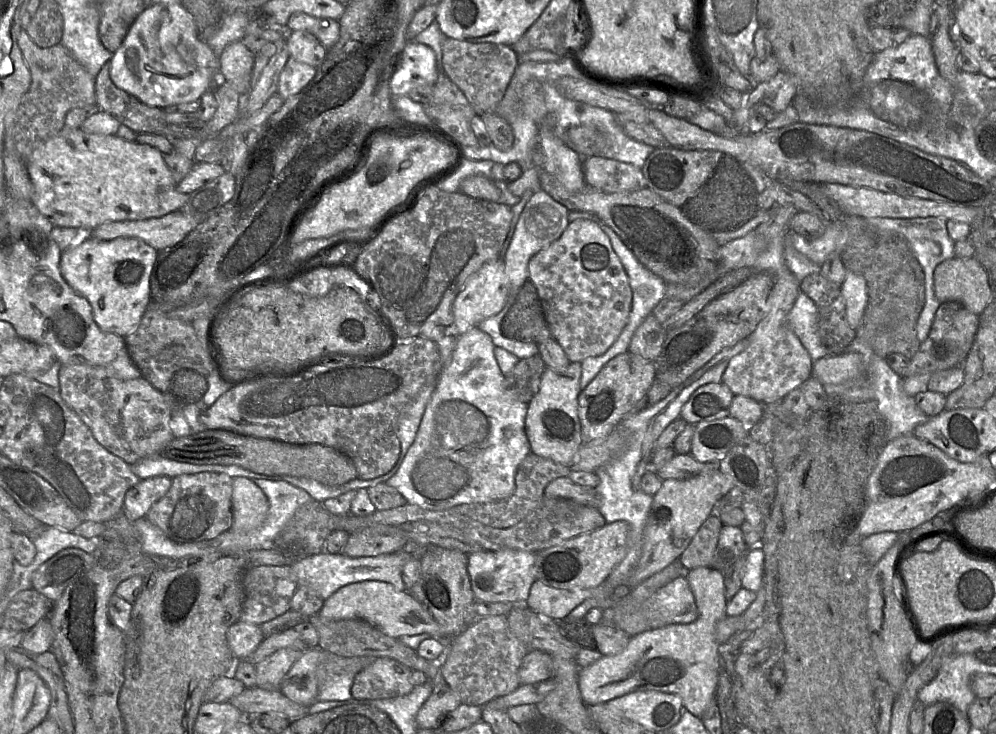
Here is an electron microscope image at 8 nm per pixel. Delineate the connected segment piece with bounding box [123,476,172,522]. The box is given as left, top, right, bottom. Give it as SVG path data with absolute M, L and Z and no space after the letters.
M167 476L141 479L126 492L123 513L131 522L146 517L153 504L169 491L171 484L172 479Z

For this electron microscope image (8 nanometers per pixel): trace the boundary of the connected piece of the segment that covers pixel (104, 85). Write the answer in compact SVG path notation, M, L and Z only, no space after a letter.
M106 63L95 78L98 107L111 114L121 124L138 133L162 134L168 125L162 108L149 106L118 88L110 78L110 63Z

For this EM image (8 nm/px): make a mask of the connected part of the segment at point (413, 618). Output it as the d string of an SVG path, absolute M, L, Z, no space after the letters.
M368 580L345 585L335 591L317 613L325 619L361 619L394 638L427 633L444 641L442 628L425 606L409 591L398 591L392 584Z

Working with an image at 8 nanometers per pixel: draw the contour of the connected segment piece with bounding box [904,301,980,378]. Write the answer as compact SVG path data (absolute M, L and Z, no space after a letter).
M943 302L936 312L927 339L920 344L917 353L909 360L904 378L923 373L933 373L961 366L972 348L980 326L980 317L957 302Z

